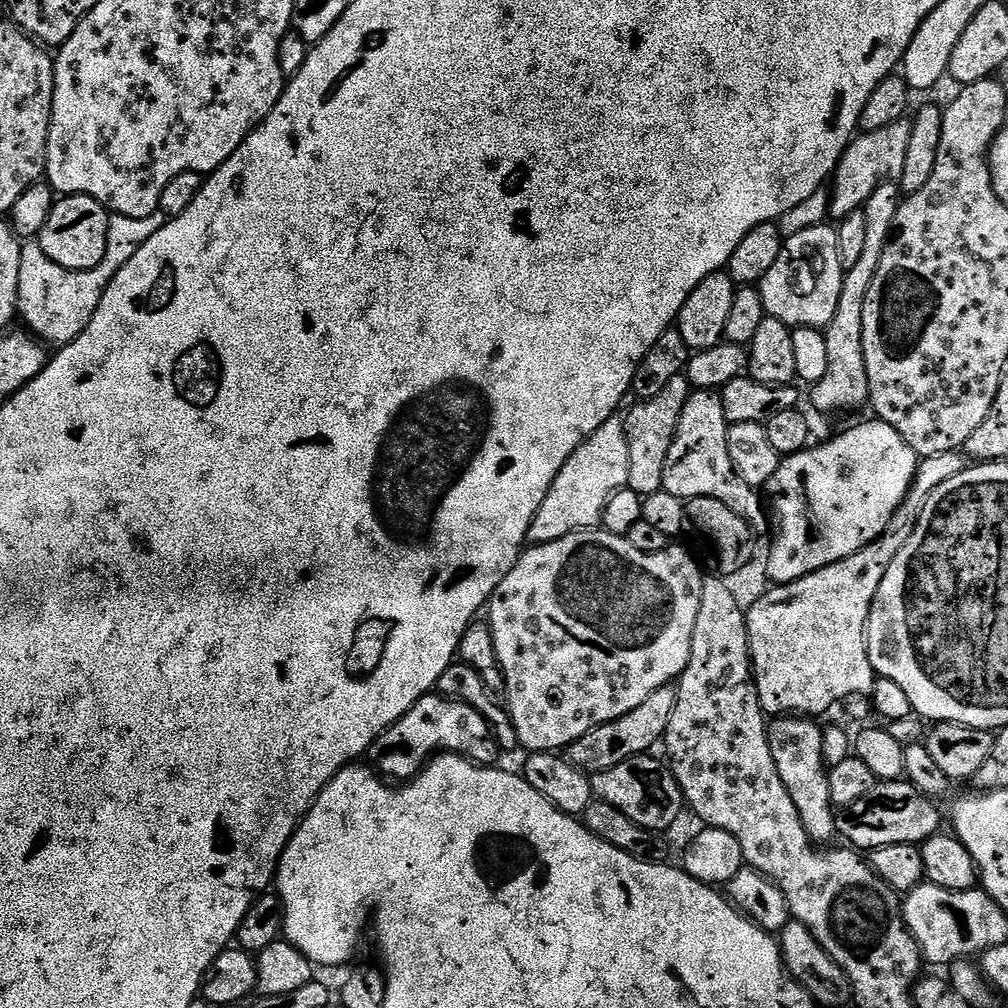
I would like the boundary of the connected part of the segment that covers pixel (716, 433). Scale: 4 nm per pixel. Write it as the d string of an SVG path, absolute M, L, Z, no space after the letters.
M696 390L689 395L688 401L682 406L682 414L678 418L678 430L674 434L674 440L670 442L670 452L666 454L666 468L662 474L663 491L680 497L687 502L698 498L718 498L727 500L733 505L741 506L754 496L754 490L738 478L734 470L734 462L730 462L730 454L726 446L726 434L729 422L722 414L722 402L719 395L712 390Z

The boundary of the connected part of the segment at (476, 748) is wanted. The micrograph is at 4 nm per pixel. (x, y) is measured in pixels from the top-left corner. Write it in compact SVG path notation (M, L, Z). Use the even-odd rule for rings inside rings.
M433 690L418 698L398 722L394 722L380 737L372 743L370 749L371 767L385 781L407 782L420 773L421 767L429 759L442 752L453 752L456 756L465 756L476 764L492 766L502 756L500 743L494 738L491 726L474 706L461 700L451 700Z

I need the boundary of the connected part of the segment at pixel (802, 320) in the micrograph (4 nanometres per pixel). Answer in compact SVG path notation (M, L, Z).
M823 222L787 237L784 241L784 249L778 254L778 262L774 262L770 270L766 270L758 285L765 313L778 318L791 329L827 329L834 318L834 310L838 308L838 294L842 294L845 271L840 261L840 234L831 223Z

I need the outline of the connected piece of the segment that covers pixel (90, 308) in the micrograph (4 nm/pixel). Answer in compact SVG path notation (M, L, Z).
M163 212L150 214L150 218L126 218L125 216L109 215L108 241L106 242L106 254L98 266L94 266L85 272L75 272L69 268L58 266L44 253L38 242L24 244L22 250L22 274L18 274L18 309L19 319L24 319L23 327L39 338L45 345L63 346L69 344L94 318L94 310L98 310L98 302L102 302L102 294L106 286L138 254L138 250L166 222Z

